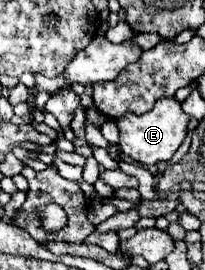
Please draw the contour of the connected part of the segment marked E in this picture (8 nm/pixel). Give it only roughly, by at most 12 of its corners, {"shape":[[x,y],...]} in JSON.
{"shape":[[175,98],[115,122],[123,156],[141,164],[169,160],[189,116]]}

